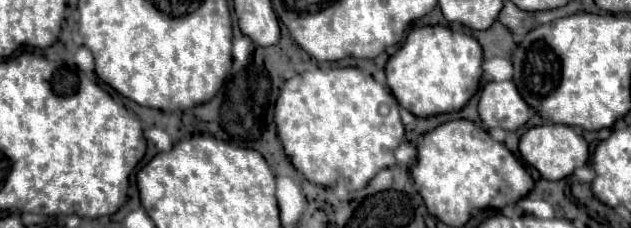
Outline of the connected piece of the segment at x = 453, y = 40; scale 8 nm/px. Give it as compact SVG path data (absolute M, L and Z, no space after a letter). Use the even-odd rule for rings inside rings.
M447 25L421 26L413 28L405 40L405 44L389 58L387 62L387 84L397 98L397 102L413 112L415 116L435 116L445 112L461 110L467 100L475 94L481 76L481 46L479 42L462 31L454 31Z

